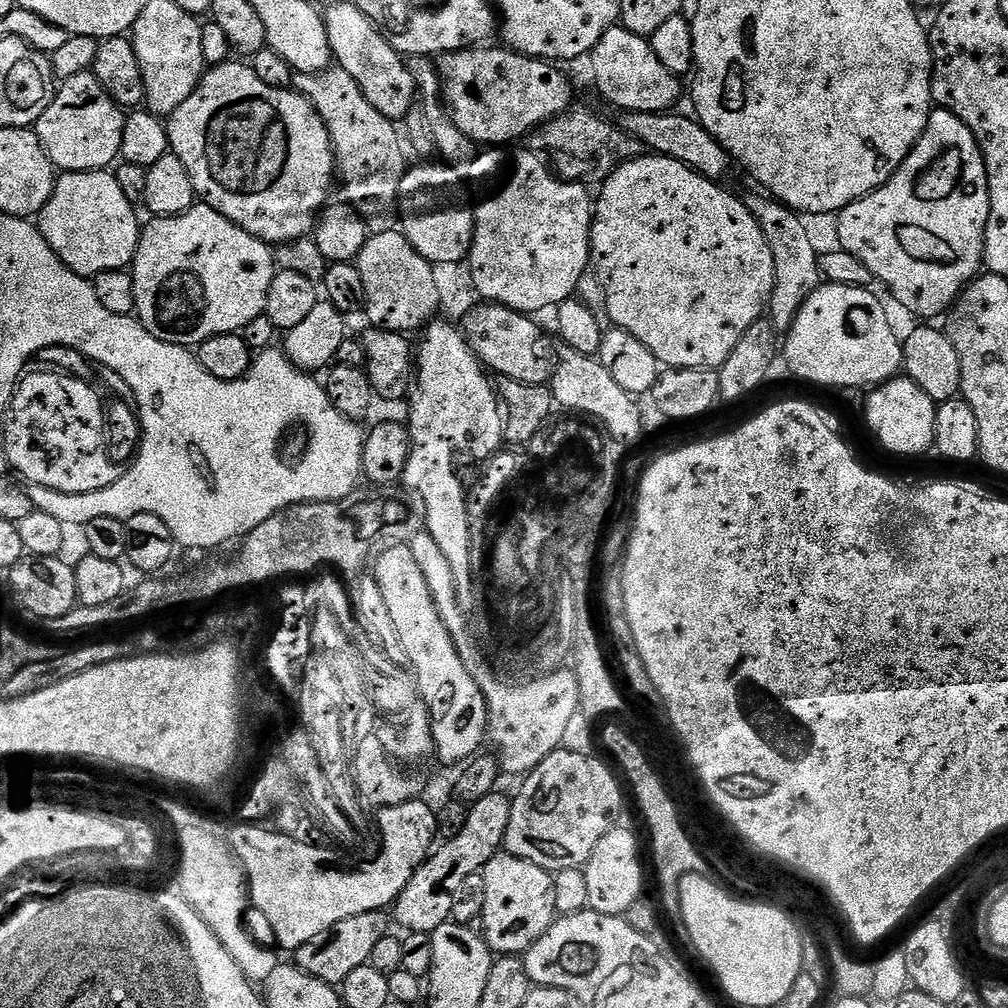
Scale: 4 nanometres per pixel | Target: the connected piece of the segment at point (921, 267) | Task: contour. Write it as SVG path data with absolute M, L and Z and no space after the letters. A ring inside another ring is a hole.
M937 107L930 114L928 125L924 133L920 136L919 142L912 147L912 152L906 158L906 162L902 162L900 169L881 188L874 190L868 196L863 196L860 200L856 200L850 206L846 206L835 217L836 236L840 239L839 247L843 251L854 254L854 258L858 258L858 262L862 262L866 266L869 277L876 279L877 276L892 291L893 298L906 311L913 312L916 316L941 315L940 317L943 317L951 309L952 305L959 300L961 292L976 279L978 273L981 271L984 263L984 231L986 230L986 222L988 221L989 214L988 175L986 174L986 166L984 165L984 155L980 153L978 142L974 138L971 130L954 113L947 112L945 108Z

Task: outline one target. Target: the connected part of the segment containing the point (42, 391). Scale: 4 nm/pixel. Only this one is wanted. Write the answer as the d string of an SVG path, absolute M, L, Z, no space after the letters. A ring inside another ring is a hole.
M40 372L38 374L27 373L20 381L18 389L13 393L11 403L8 404L7 413L2 417L2 424L4 424L2 430L2 451L6 454L8 465L13 470L17 477L22 476L27 485L38 486L37 489L60 492L68 496L81 496L86 493L96 493L98 490L109 488L114 482L120 480L121 471L117 465L114 465L110 460L109 448L107 445L107 432L106 432L106 420L104 413L98 408L98 401L96 396L90 392L88 384L85 379L80 380L68 376L66 374L56 374L54 372Z

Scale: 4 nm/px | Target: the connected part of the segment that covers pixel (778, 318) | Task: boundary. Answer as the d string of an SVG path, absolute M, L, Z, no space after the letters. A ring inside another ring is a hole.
M767 195L743 197L743 202L750 210L750 214L758 222L766 242L770 246L770 254L774 258L774 290L772 300L766 309L767 319L777 330L777 333L787 334L796 321L798 310L814 294L822 283L820 274L821 253L816 252L816 244L808 233L808 228L803 224L801 213L792 211L779 200L773 200ZM801 220L801 221L800 221Z

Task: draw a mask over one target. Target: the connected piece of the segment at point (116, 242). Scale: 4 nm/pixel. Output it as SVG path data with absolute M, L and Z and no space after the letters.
M111 171L65 172L57 179L50 202L40 211L38 227L42 238L50 242L50 250L71 272L95 278L110 270L127 269L136 257L142 231L136 212Z

